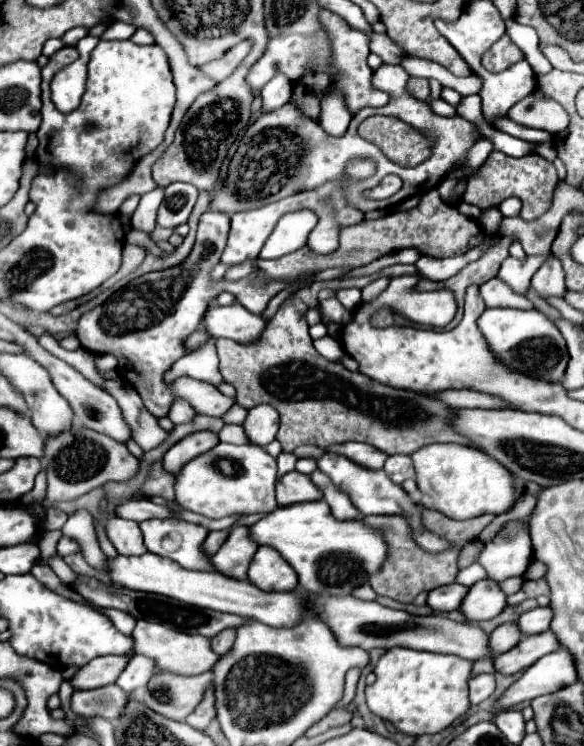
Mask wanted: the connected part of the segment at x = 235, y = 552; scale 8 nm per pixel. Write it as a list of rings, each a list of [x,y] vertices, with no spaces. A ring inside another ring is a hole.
[[[235,527],[227,541],[221,545],[221,549],[211,557],[211,565],[221,575],[233,579],[247,579],[247,567],[255,551],[255,543],[247,539],[247,527]]]

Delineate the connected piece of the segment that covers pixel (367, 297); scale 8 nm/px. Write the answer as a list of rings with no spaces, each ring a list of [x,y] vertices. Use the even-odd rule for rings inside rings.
[[[381,277],[381,279],[377,279],[377,281],[371,281],[365,289],[363,289],[363,303],[369,303],[369,301],[373,301],[375,297],[379,297],[383,291],[385,291],[385,287],[389,285],[389,279],[385,279],[385,277]]]

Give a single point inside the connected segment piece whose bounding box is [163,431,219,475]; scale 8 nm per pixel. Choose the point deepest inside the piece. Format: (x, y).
(194, 445)

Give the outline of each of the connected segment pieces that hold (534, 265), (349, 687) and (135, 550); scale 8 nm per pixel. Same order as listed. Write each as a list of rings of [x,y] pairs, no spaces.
[[[507,257],[505,263],[499,269],[499,279],[503,283],[507,283],[515,293],[525,295],[529,291],[529,281],[533,277],[533,273],[541,267],[543,259],[547,257],[527,257],[525,261],[517,261],[513,257]]]
[[[351,669],[351,671],[347,673],[347,679],[345,679],[345,695],[343,695],[343,699],[335,705],[335,709],[347,707],[347,705],[353,701],[353,697],[355,697],[355,687],[357,687],[357,681],[359,681],[359,675],[361,675],[361,669]]]
[[[111,519],[107,523],[107,537],[117,549],[119,555],[143,555],[147,547],[143,543],[143,533],[135,521],[127,519]]]

